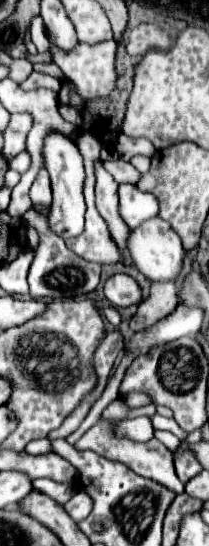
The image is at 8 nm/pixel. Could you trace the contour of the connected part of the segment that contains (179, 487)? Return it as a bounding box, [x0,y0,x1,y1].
[76,421,184,495]

